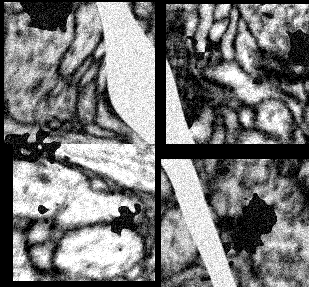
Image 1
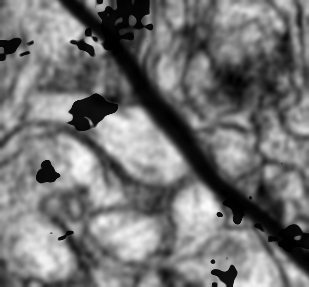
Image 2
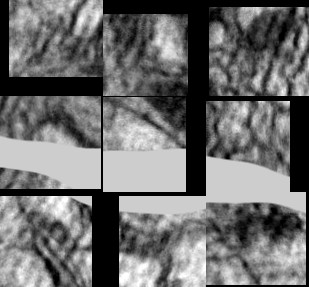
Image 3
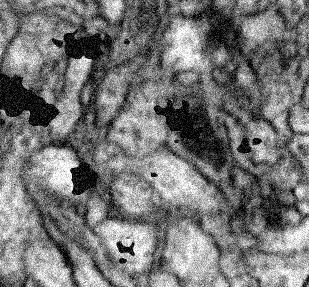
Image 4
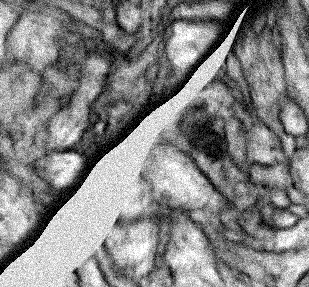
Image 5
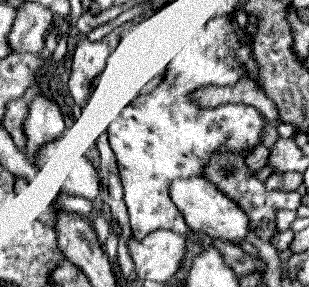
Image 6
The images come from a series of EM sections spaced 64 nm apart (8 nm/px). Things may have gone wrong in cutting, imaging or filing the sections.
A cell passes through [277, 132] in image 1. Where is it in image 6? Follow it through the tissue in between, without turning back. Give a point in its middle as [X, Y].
[285, 157]

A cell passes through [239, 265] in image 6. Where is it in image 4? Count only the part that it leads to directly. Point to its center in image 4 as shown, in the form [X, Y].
[284, 274]

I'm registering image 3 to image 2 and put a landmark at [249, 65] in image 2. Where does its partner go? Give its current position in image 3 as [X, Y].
[257, 29]

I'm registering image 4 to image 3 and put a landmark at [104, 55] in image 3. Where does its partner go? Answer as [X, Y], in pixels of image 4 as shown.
[125, 68]

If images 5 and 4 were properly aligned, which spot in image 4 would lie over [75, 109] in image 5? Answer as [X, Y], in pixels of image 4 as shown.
[67, 100]

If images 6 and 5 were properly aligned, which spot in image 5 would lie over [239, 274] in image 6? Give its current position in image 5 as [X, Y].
[221, 260]

